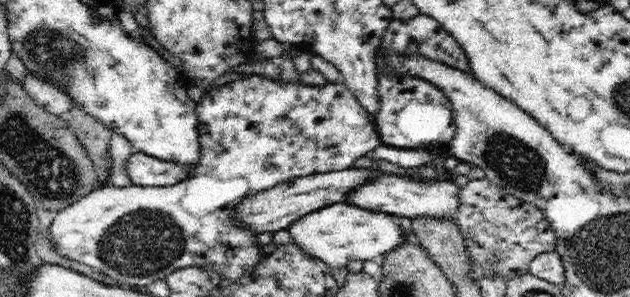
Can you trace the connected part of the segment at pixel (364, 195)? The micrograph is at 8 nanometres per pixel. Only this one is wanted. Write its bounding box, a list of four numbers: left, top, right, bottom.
[344,173,459,219]

